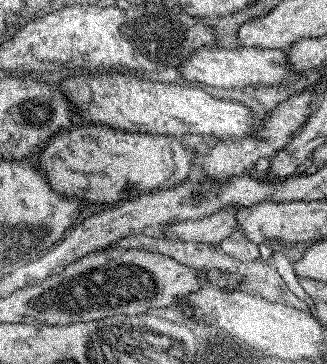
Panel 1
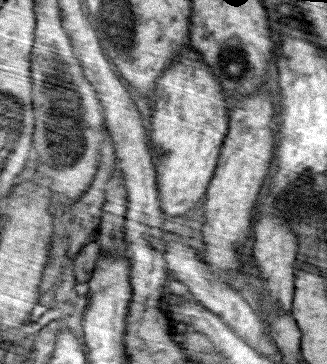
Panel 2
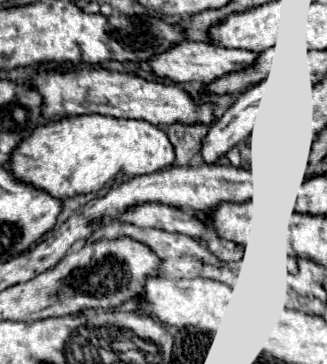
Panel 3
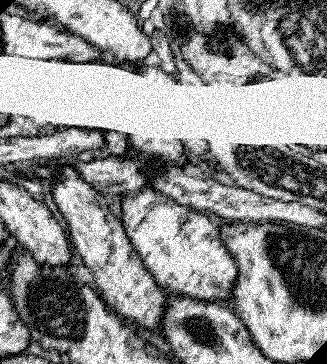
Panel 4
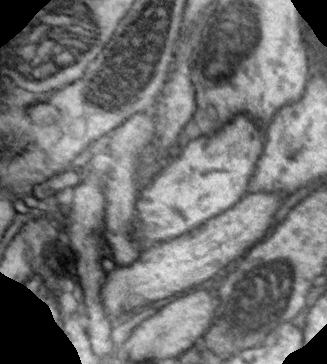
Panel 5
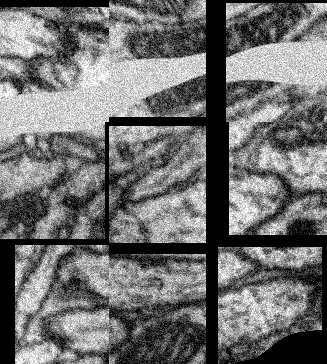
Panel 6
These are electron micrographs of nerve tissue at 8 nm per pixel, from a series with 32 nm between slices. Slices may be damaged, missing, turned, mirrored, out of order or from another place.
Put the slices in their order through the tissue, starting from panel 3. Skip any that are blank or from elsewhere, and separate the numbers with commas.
3, 2, 1, 4, 6, 5

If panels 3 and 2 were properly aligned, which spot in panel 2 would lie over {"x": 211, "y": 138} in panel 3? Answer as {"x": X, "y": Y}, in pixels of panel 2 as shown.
{"x": 194, "y": 264}

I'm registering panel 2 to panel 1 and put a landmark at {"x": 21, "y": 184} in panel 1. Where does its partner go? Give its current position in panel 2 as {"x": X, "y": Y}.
{"x": 170, "y": 39}

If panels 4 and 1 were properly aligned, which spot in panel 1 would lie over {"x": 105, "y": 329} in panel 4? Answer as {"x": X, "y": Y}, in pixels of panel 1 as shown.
{"x": 109, "y": 51}

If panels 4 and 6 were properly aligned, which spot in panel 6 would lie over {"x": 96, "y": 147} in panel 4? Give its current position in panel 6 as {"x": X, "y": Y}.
{"x": 64, "y": 218}

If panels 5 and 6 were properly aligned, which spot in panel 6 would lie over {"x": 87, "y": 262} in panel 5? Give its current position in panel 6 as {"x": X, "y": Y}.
{"x": 48, "y": 220}

